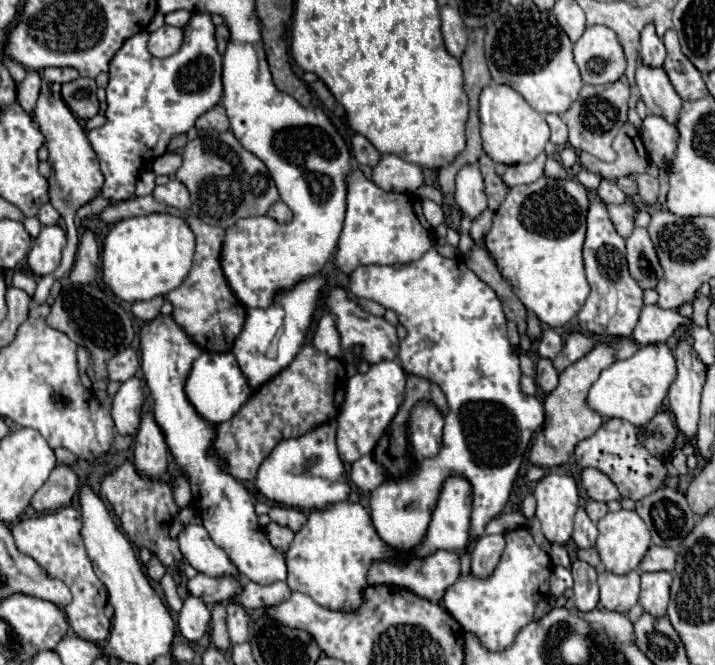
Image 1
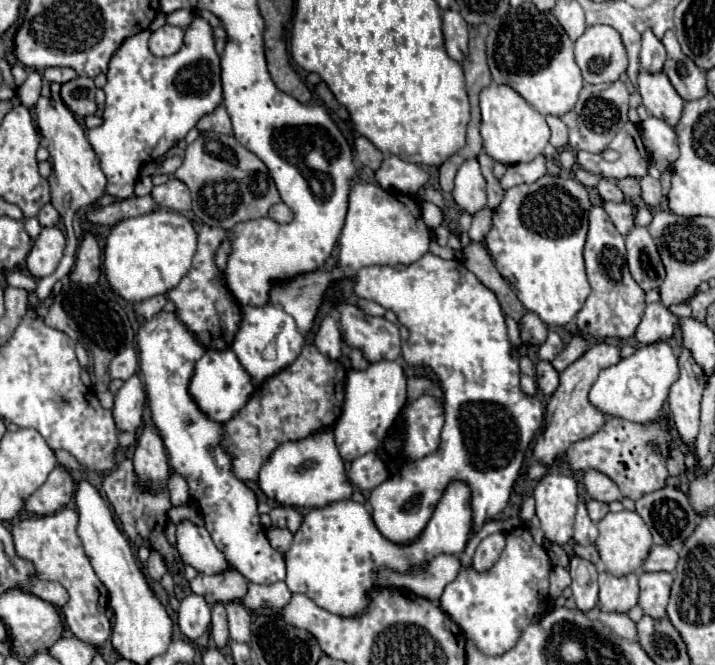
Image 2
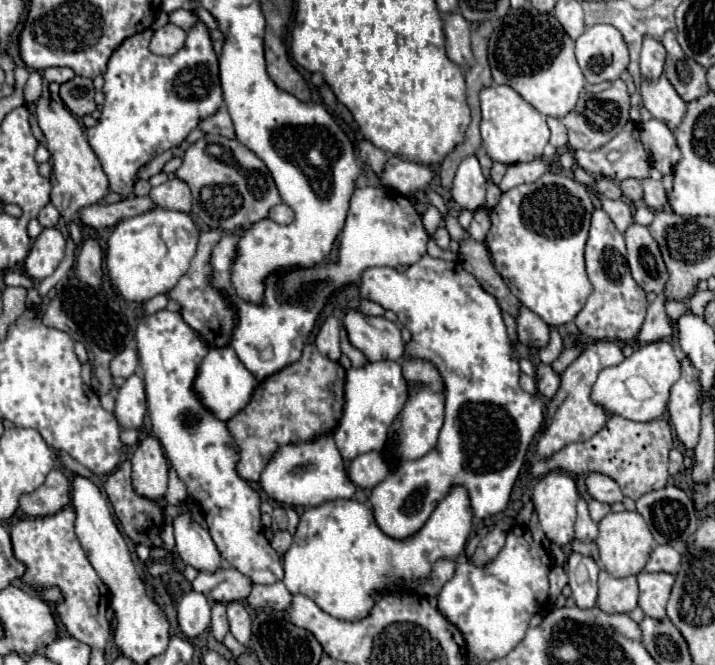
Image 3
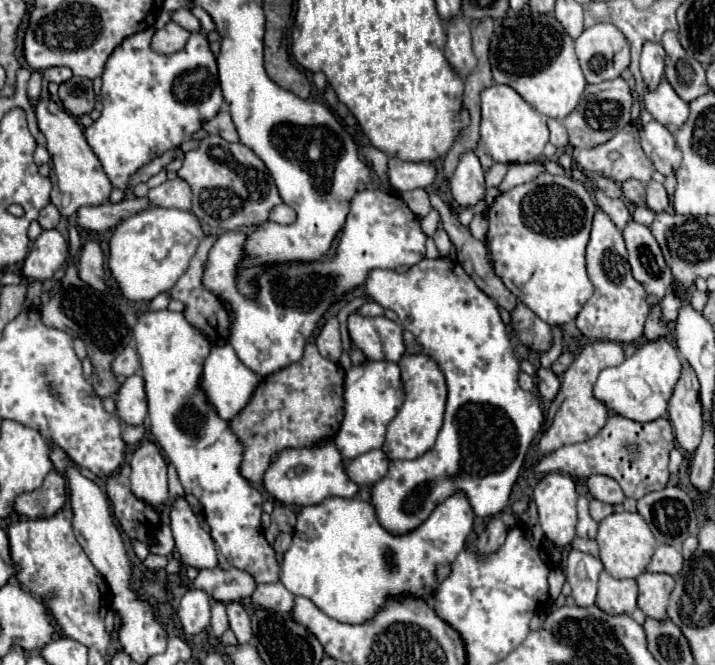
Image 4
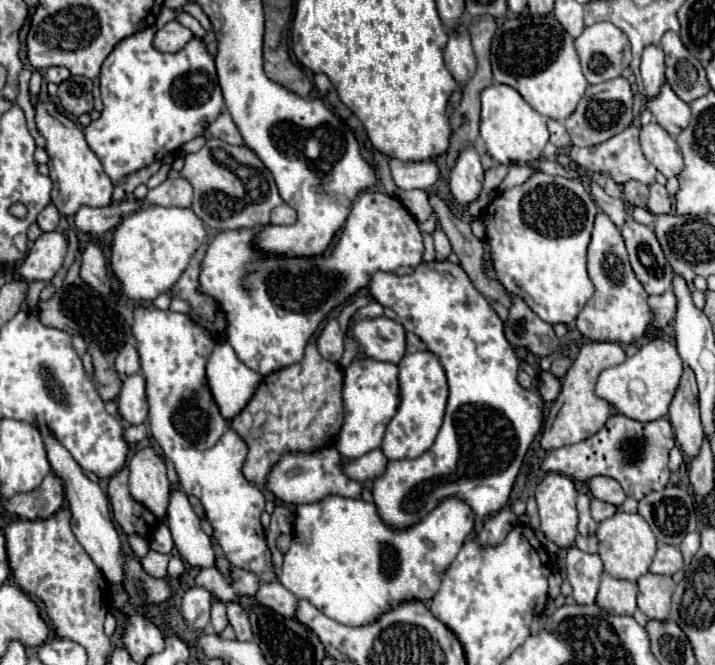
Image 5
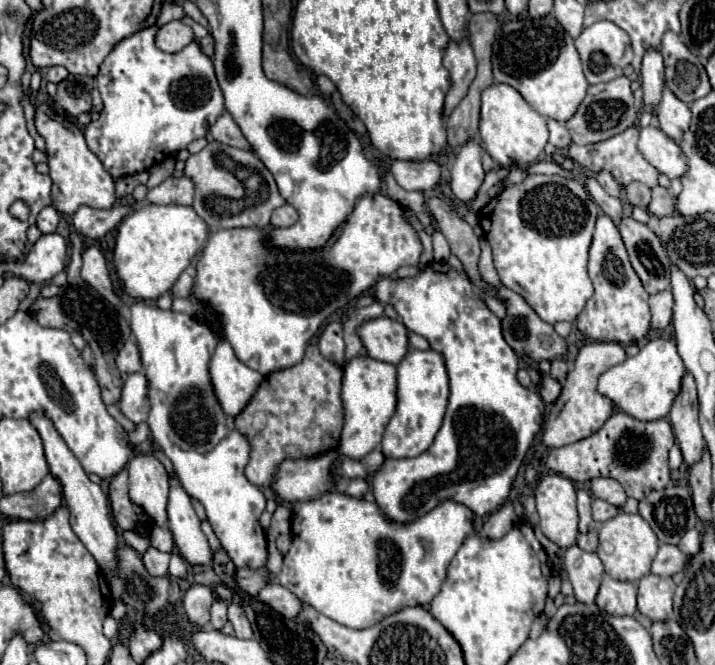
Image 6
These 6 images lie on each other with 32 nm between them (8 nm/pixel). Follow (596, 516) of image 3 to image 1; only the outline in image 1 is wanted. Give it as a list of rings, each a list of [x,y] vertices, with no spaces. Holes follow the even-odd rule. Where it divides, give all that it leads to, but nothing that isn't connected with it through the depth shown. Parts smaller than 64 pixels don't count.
[[[588,500],[586,502],[586,512],[590,516],[592,522],[598,522],[602,516],[606,516],[608,512],[608,506],[604,502],[596,502],[596,500]]]

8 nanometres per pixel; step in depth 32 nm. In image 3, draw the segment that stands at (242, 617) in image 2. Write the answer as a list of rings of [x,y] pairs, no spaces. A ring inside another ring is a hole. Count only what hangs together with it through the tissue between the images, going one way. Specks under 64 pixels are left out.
[[[230,602],[226,606],[228,610],[228,622],[230,622],[230,632],[236,640],[246,640],[250,642],[250,616],[246,608],[240,602]]]

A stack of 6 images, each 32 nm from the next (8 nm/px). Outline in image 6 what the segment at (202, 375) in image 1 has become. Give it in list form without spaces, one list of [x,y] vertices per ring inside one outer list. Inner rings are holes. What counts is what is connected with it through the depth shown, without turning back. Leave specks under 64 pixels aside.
[[[226,340],[218,344],[208,370],[212,388],[226,416],[238,416],[264,378],[260,372],[242,364]]]

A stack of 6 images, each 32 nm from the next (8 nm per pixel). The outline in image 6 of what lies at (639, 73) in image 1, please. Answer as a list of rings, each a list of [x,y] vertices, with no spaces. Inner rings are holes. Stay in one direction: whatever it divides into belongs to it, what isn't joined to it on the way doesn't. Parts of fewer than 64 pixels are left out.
[[[666,86],[662,92],[660,102],[654,106],[654,114],[658,126],[676,142],[680,140],[682,132],[690,126],[690,108],[682,100],[674,96],[674,92]]]

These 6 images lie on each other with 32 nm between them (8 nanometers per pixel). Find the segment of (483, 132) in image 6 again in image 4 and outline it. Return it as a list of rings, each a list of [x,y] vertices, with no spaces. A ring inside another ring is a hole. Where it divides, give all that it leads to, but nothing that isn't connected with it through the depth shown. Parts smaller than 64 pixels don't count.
[[[492,84],[484,88],[482,96],[482,124],[480,124],[480,136],[486,146],[488,156],[492,156],[494,162],[502,164],[524,164],[534,162],[542,156],[542,150],[548,142],[548,126],[546,118],[536,112],[516,90],[502,84]]]

